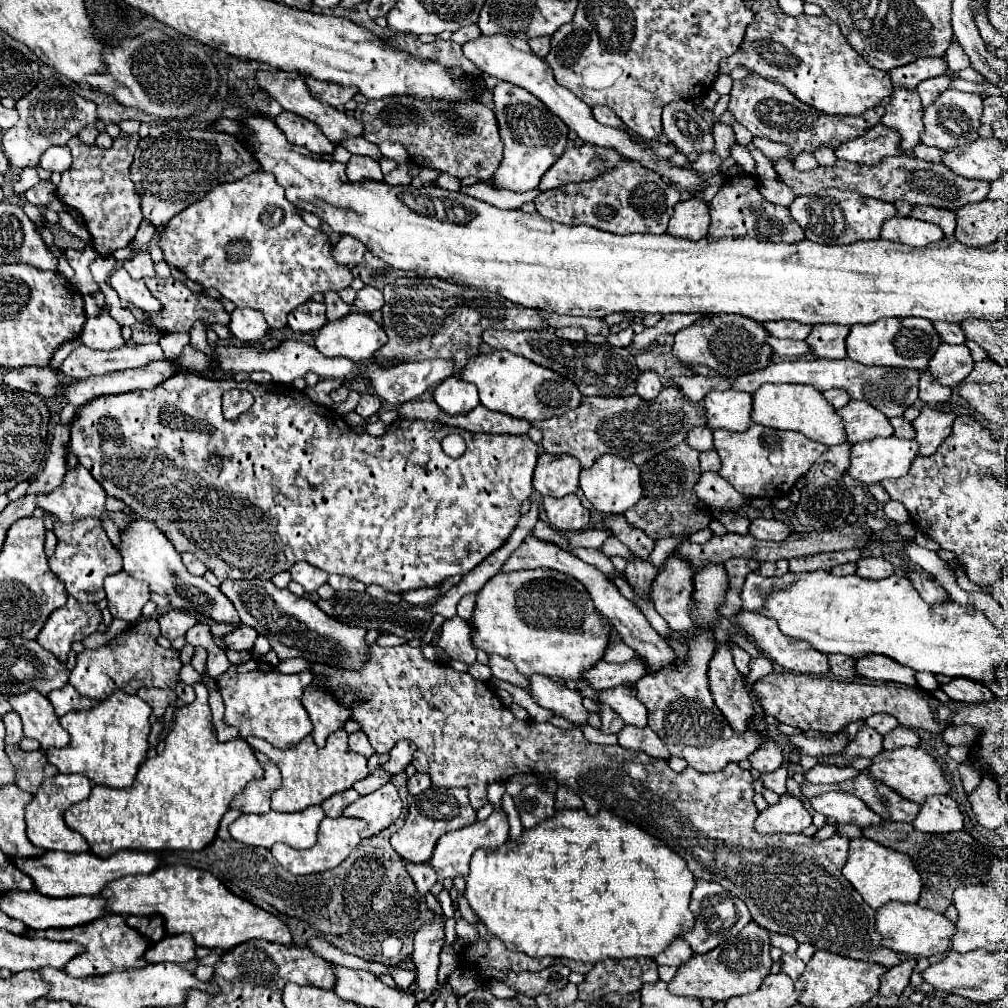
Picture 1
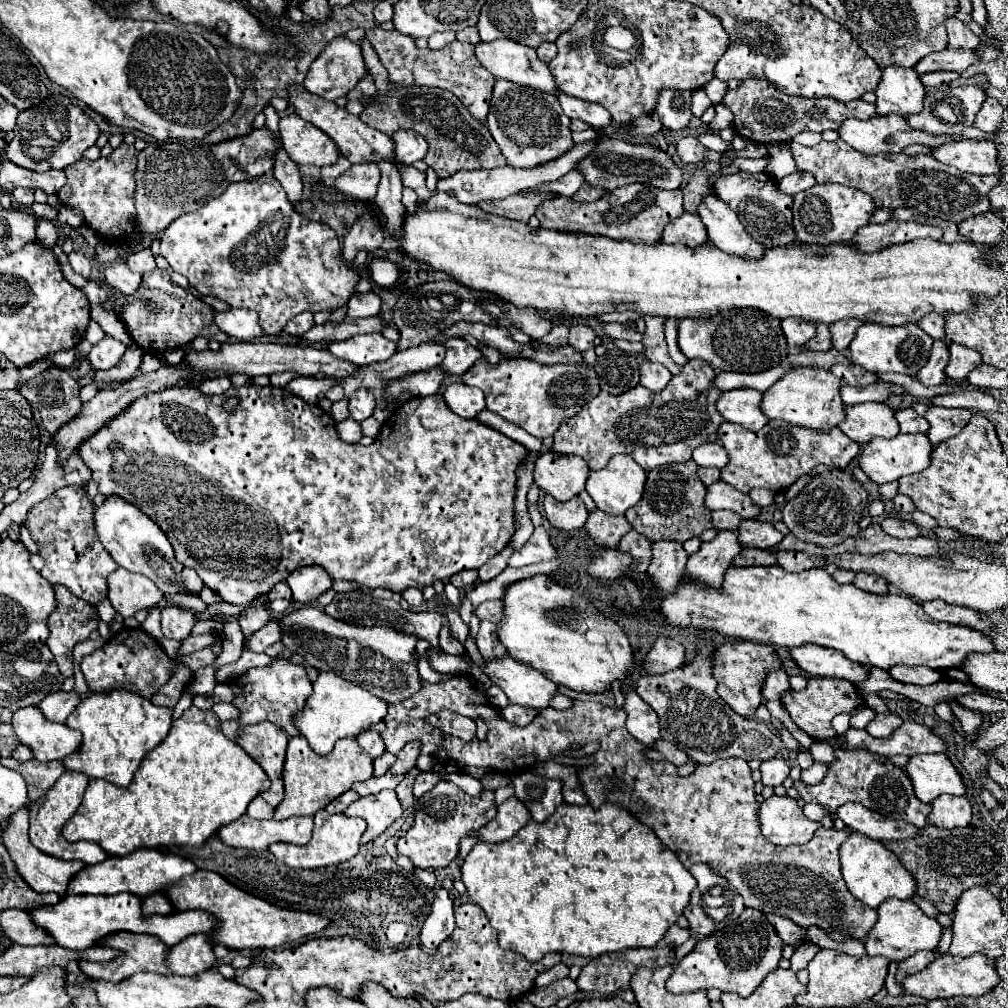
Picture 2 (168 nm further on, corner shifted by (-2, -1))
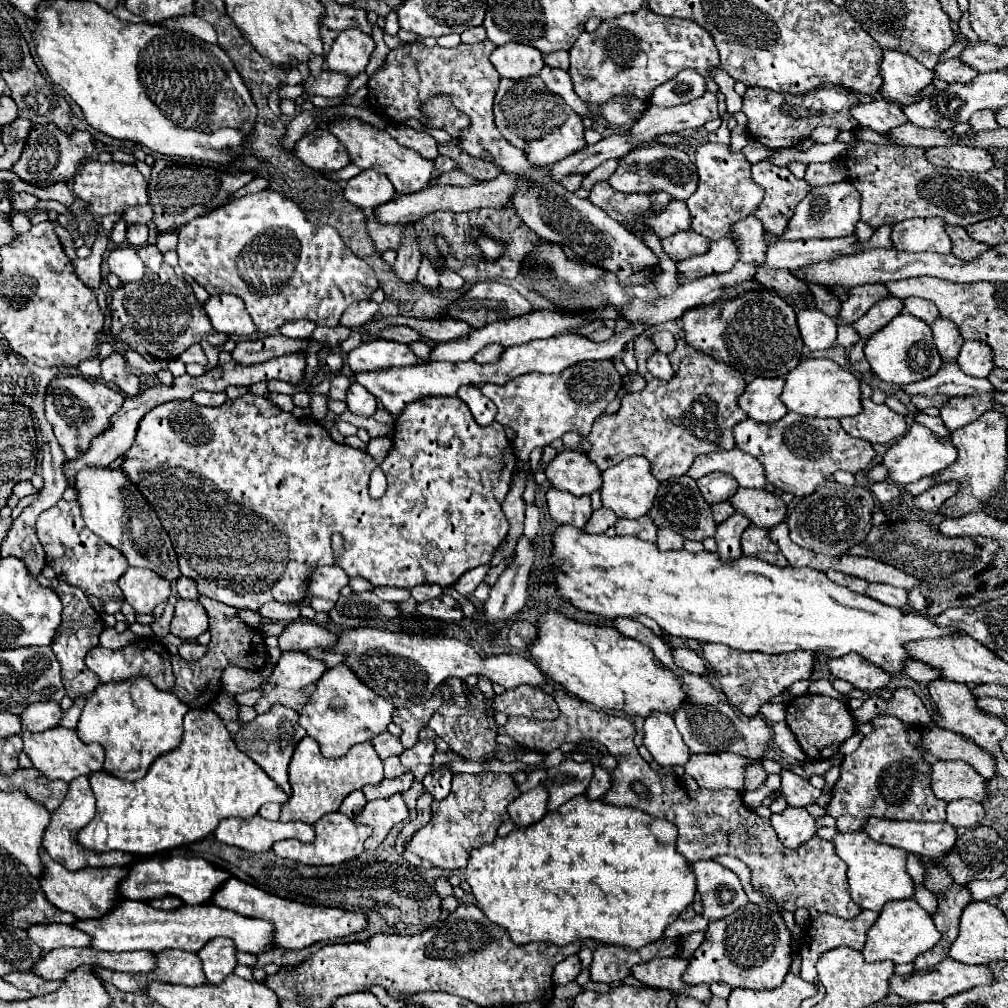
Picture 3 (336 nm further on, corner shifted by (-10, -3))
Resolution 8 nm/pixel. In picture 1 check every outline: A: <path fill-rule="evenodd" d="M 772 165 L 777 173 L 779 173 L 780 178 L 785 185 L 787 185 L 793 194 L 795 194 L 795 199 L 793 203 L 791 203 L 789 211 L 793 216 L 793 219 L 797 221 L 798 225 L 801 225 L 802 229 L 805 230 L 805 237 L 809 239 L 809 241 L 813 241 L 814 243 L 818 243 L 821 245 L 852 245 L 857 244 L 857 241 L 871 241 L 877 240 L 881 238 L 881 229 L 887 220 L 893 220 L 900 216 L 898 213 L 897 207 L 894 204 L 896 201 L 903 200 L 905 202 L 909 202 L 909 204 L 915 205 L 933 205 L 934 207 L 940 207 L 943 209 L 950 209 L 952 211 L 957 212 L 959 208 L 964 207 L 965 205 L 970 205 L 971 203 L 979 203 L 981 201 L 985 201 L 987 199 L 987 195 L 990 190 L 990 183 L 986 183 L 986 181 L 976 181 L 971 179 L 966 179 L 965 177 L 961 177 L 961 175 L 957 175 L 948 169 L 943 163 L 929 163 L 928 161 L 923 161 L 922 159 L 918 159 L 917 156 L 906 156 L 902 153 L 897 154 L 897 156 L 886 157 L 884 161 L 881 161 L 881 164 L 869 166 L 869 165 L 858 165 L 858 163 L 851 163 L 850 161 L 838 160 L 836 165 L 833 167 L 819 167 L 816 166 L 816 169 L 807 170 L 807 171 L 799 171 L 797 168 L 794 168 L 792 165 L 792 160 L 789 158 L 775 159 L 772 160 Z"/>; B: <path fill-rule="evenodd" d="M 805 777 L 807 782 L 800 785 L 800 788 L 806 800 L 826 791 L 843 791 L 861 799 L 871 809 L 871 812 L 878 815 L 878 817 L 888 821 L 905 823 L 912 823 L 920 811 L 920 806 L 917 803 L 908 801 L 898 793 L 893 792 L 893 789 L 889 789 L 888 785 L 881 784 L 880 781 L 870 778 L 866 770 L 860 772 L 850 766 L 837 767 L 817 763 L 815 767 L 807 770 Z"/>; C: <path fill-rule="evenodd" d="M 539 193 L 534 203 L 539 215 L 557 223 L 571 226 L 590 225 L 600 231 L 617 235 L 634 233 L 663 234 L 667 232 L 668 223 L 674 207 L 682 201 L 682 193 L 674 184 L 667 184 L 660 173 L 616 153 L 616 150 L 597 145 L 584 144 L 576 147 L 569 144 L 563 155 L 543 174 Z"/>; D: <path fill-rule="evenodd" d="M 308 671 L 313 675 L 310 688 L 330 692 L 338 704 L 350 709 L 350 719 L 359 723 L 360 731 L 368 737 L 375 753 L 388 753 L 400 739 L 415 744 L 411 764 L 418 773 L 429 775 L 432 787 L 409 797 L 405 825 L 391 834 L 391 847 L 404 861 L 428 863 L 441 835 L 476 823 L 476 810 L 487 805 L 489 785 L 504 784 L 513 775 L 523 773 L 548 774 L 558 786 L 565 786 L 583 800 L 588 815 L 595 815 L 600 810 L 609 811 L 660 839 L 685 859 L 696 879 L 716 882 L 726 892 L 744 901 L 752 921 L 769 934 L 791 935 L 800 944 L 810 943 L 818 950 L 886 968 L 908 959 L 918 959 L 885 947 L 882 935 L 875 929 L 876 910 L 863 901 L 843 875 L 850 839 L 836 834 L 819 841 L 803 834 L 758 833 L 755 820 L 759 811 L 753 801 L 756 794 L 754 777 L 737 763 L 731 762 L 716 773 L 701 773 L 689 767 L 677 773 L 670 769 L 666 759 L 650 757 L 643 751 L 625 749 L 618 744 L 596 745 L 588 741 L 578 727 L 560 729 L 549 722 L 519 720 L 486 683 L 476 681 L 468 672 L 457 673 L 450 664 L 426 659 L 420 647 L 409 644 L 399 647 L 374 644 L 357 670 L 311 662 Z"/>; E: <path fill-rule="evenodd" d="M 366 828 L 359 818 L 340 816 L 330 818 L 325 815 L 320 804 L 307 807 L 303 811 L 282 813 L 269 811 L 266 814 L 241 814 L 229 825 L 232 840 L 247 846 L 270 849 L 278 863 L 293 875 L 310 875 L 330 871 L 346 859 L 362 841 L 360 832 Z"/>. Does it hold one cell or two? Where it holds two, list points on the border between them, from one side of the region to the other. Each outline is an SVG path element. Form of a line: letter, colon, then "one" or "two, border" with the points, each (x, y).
A: two, border (795, 198), (832, 187), (893, 203)
B: two, border (860, 772), (853, 778), (842, 782), (807, 782)
C: two, border (624, 159), (621, 159), (615, 165), (588, 180), (568, 182), (540, 192)
D: two, border (432, 786), (462, 787), (467, 793), (469, 803), (475, 810)
E: two, border (326, 816), (310, 846), (294, 848), (275, 842), (270, 848)

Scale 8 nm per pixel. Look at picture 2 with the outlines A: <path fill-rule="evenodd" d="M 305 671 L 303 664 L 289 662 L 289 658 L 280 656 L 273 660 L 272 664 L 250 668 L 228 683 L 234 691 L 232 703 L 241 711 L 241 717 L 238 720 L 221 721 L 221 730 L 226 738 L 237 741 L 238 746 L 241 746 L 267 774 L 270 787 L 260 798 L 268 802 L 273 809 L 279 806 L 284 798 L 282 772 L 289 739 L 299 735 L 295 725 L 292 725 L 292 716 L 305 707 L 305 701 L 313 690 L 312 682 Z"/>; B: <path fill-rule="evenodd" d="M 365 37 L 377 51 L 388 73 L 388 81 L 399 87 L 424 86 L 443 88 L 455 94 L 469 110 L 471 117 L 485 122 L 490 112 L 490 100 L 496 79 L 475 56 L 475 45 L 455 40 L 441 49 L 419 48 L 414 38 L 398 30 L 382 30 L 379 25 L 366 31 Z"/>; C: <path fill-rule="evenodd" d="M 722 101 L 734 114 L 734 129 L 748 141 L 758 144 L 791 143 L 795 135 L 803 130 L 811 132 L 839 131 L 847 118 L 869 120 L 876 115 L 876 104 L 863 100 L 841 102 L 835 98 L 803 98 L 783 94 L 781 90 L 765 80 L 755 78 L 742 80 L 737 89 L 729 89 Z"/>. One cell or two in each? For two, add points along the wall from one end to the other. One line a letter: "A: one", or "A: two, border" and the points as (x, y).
A: two, border (289, 737), (276, 722), (264, 720), (243, 725), (237, 731), (236, 740)
B: one
C: one

